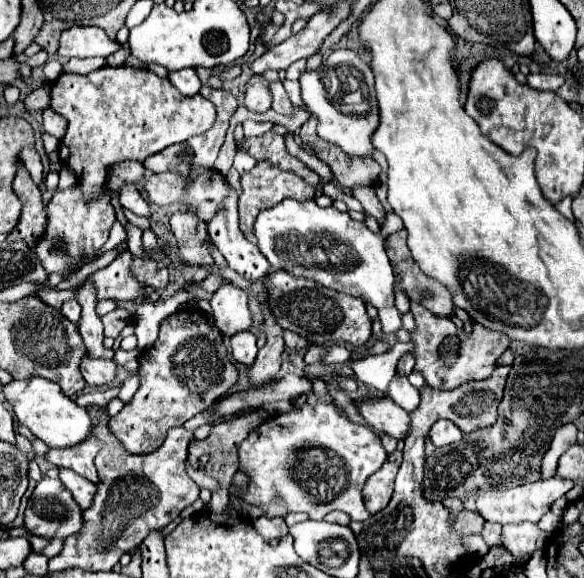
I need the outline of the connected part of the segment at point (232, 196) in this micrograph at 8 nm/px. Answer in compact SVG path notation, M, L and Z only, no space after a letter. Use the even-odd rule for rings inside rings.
M231 187L231 193L227 195L227 199L219 205L215 217L209 221L209 235L215 243L215 247L221 251L221 255L227 259L227 265L231 269L235 269L239 275L243 275L249 281L259 281L259 277L265 277L269 273L269 261L263 257L263 253L259 251L257 245L253 245L251 241L245 239L245 235L239 229L239 221L237 221L237 191Z

